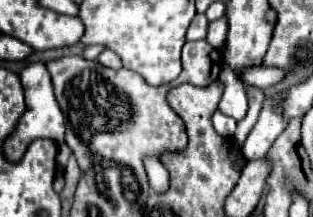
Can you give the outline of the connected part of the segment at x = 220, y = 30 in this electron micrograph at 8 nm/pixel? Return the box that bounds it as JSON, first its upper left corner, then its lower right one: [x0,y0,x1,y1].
[208,16,228,50]

